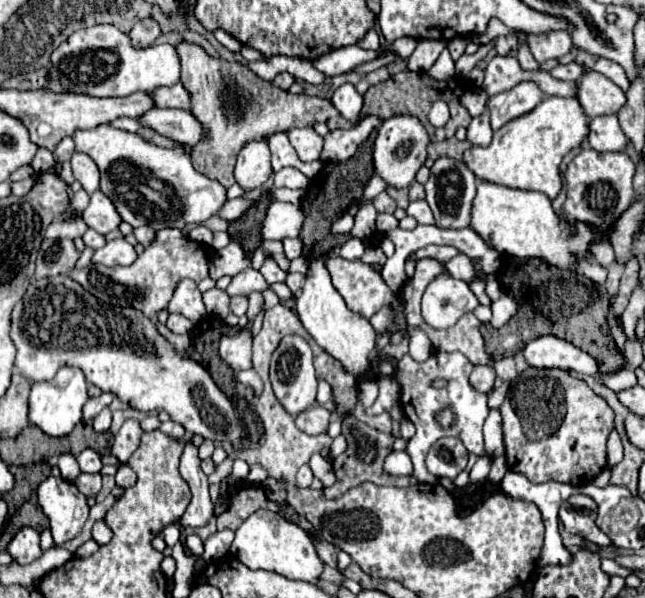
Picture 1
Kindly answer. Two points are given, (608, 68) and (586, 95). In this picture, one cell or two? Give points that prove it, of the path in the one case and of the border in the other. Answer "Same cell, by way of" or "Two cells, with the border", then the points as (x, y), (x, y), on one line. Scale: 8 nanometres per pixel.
Two cells, with the border (592, 70), (608, 77), (617, 87), (620, 87), (625, 92)

